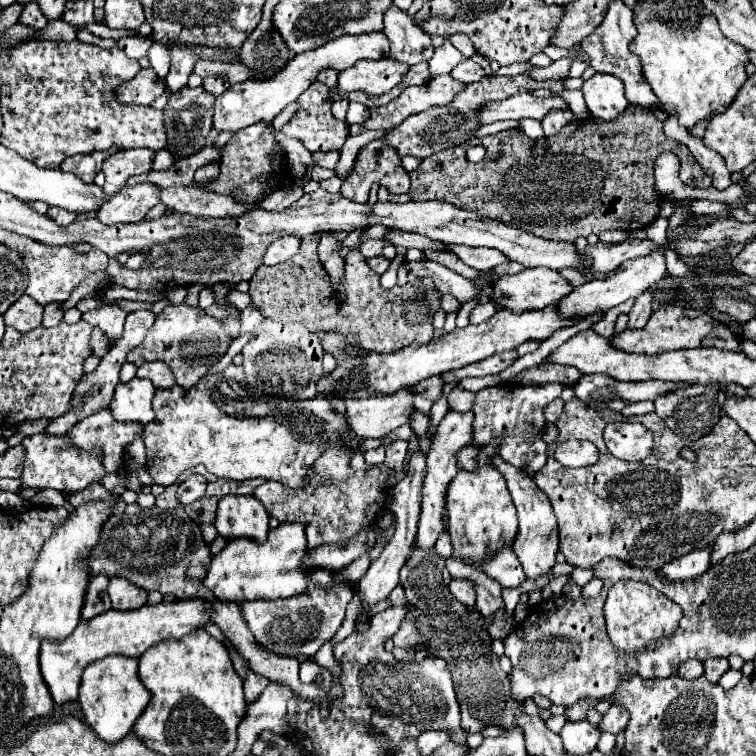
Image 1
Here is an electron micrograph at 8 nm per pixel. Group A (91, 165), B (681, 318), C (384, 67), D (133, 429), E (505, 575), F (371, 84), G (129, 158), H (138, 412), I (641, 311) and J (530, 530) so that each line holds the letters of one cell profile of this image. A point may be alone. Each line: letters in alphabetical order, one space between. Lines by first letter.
A
B
C F
D
E
G
H
I
J

